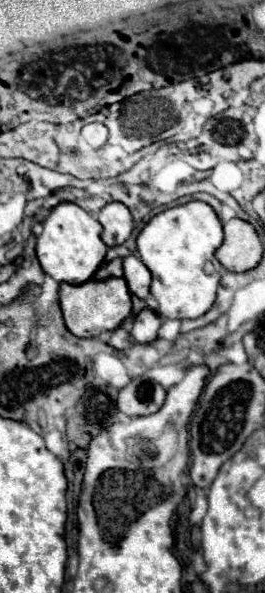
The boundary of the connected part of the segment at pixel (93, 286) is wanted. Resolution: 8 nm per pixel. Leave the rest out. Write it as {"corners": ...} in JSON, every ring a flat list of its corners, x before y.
{"corners":[[105,278,105,280,87,280,85,284,61,284,59,286,59,304,63,310,65,326,71,334,79,338,95,338,103,332,111,332,121,326,121,322,131,314,131,294,123,278]]}

